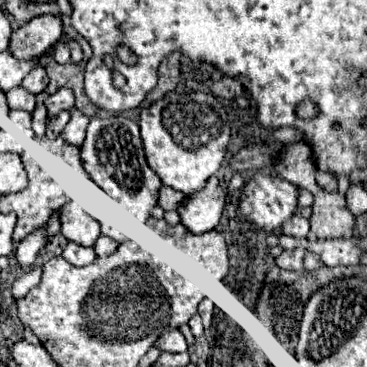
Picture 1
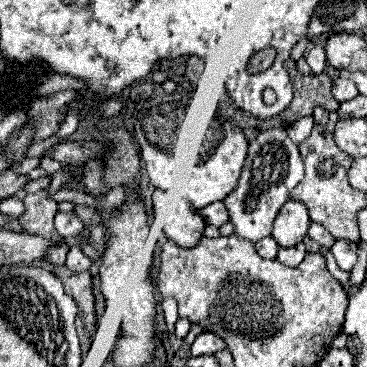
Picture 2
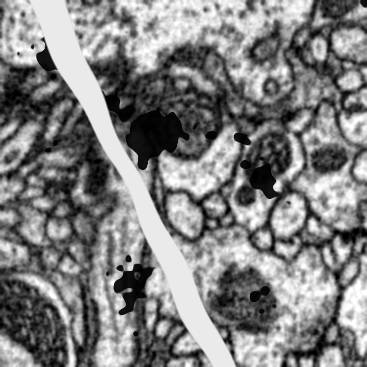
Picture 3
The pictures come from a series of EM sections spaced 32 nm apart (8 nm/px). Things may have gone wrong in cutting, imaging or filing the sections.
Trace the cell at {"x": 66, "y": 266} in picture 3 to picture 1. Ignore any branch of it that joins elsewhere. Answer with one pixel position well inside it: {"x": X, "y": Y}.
{"x": 292, "y": 260}

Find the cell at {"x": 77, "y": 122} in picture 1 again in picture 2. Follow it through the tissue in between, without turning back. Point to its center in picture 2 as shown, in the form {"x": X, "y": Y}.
{"x": 298, "y": 132}

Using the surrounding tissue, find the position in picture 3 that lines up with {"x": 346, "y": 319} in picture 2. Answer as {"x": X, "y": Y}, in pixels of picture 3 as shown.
{"x": 339, "y": 311}

